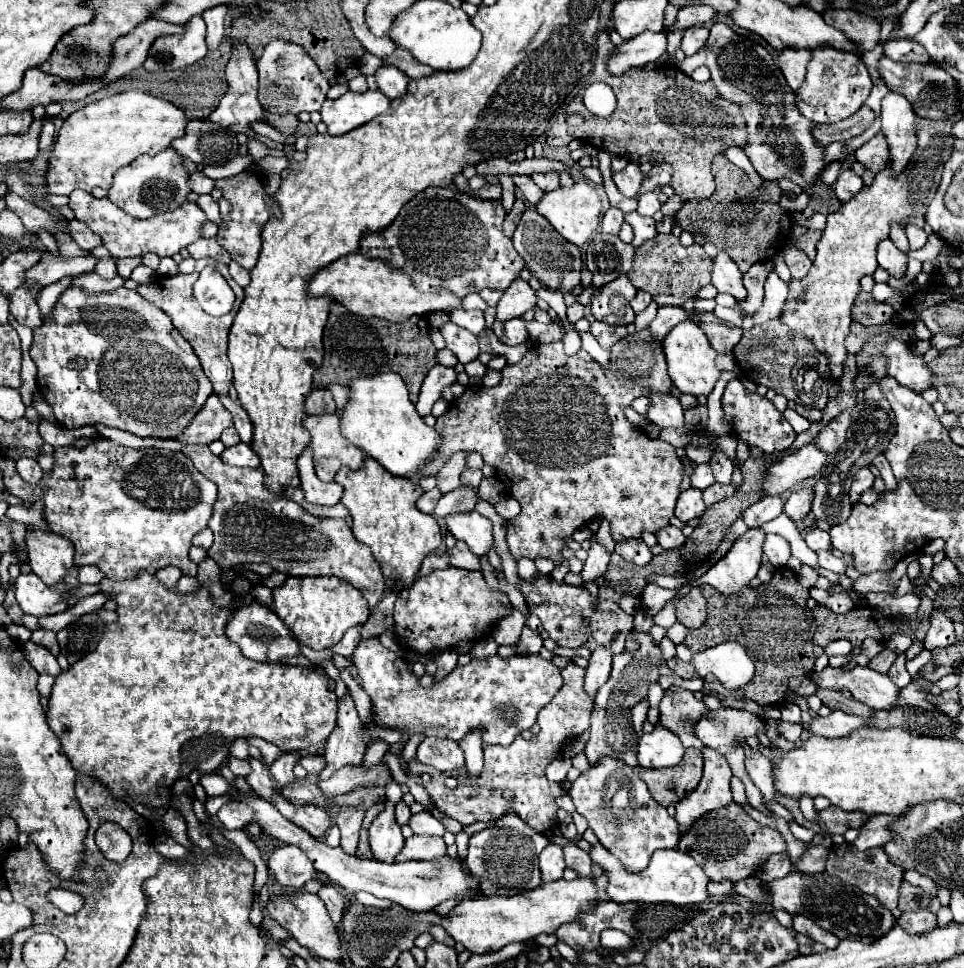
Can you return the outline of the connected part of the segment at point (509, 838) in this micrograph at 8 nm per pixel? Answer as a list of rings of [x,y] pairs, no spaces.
[[[515,811],[505,813],[501,819],[509,821],[509,827],[487,827],[469,839],[469,855],[465,859],[471,873],[481,879],[481,893],[491,895],[517,895],[523,889],[535,889],[541,881],[537,855],[549,843],[545,835],[531,829]]]

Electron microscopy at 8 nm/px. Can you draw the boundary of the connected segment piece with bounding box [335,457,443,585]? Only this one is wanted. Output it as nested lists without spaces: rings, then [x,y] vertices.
[[[365,457],[361,469],[339,469],[335,481],[345,487],[341,503],[353,517],[353,535],[365,543],[379,561],[381,571],[389,579],[401,579],[411,585],[421,567],[421,561],[439,549],[441,529],[433,515],[421,513],[415,503],[423,495],[417,481],[407,477],[393,477],[375,459]]]

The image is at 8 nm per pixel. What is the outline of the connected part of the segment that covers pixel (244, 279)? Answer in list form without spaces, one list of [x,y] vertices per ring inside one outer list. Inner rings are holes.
[[[231,261],[231,265],[229,265],[229,273],[231,273],[231,277],[237,281],[239,287],[245,287],[245,285],[249,283],[249,271],[243,269],[239,263]]]

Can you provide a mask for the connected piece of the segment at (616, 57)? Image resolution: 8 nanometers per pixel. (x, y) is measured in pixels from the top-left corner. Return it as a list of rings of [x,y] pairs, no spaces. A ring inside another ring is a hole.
[[[639,33],[639,37],[615,45],[611,61],[607,61],[607,71],[613,77],[621,77],[633,67],[655,63],[665,53],[665,49],[667,49],[665,33]]]

